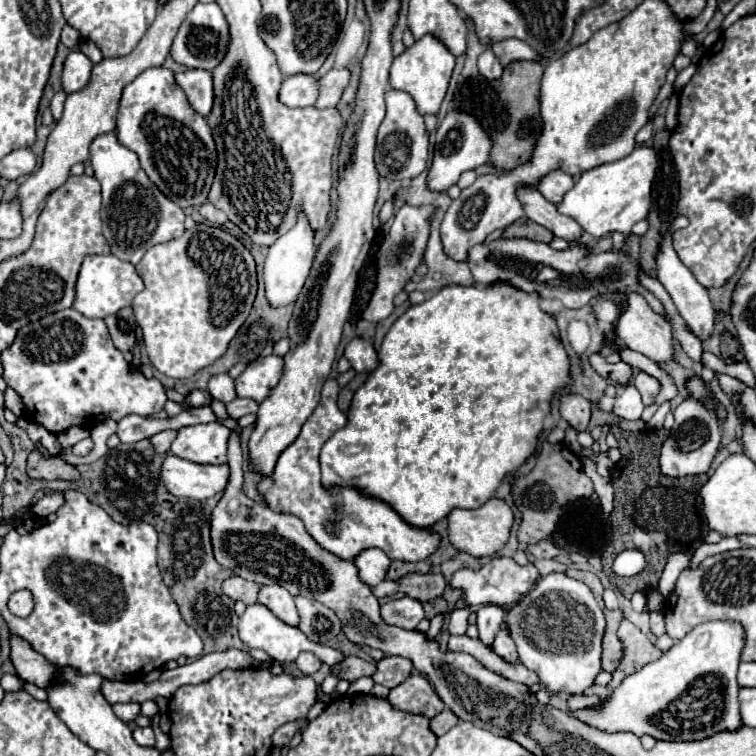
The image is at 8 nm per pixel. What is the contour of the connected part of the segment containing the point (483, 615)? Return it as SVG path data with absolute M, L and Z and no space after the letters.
M484 605L478 609L478 621L476 621L476 627L478 627L478 633L480 633L480 641L488 647L492 647L492 641L496 639L496 633L500 631L500 625L504 621L506 613L496 607L496 605Z

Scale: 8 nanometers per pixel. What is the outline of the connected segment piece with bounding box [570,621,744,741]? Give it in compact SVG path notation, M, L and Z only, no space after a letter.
M708 621L694 627L684 639L676 641L660 659L644 665L640 671L628 675L608 697L600 701L598 707L570 711L572 717L584 721L606 733L630 731L636 737L652 735L656 741L702 741L720 731L736 731L742 727L740 703L738 703L738 683L736 671L740 663L740 653L744 647L744 629L730 621Z

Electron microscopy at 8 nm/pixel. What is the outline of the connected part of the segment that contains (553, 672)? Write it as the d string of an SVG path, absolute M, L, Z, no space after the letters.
M564 573L544 575L528 595L516 603L506 617L508 633L514 639L520 661L540 677L552 693L582 693L600 673L600 653L604 635L604 613L592 591Z

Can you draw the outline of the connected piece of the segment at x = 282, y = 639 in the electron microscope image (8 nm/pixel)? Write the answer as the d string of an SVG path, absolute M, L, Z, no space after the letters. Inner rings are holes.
M254 603L254 605L246 607L244 615L238 621L238 635L240 635L244 645L266 651L278 663L292 663L302 651L314 653L322 663L328 663L328 665L336 665L344 659L344 655L340 651L336 651L332 647L326 647L326 645L320 645L320 643L312 643L298 627L290 627L290 625L282 623L268 607L264 607L260 603ZM314 647L316 647L316 651L314 651Z

